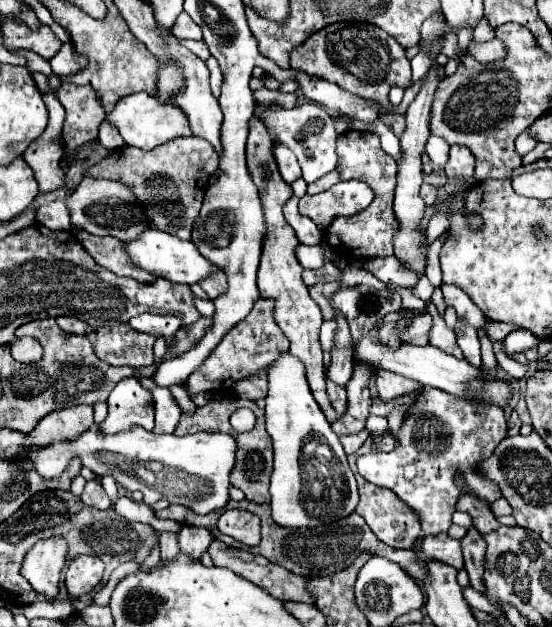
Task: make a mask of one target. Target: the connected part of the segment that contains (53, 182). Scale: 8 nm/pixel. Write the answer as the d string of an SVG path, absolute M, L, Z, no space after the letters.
M49 75L47 77L49 91L43 93L43 101L49 109L49 125L45 133L31 143L31 147L23 153L27 165L33 169L33 175L39 183L41 191L53 191L63 185L63 171L59 165L59 159L63 155L63 147L57 143L61 137L61 127L65 119L65 109L57 99L57 89L61 87L59 75Z

